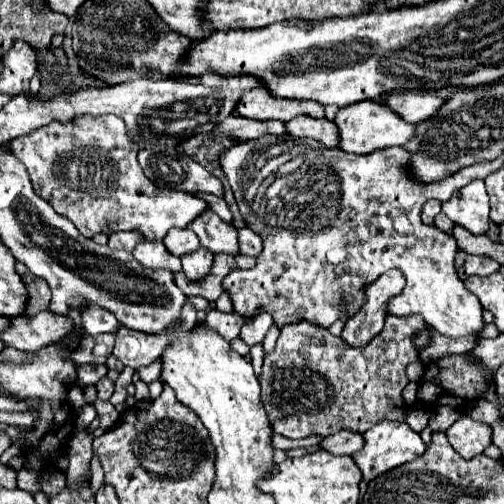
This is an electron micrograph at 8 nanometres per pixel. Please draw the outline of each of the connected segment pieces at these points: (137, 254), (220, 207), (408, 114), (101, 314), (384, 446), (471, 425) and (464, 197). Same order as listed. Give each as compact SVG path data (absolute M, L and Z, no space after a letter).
M143 239L135 249L133 249L133 257L137 261L141 261L141 265L149 265L149 269L157 269L157 267L163 267L163 269L169 269L171 273L177 273L181 271L181 259L173 257L163 241L149 241L149 239Z
M195 193L199 199L203 199L205 203L209 203L209 207L223 219L223 221L229 221L231 223L231 211L227 207L227 203L223 201L223 197L217 197L217 195L207 195L207 193Z
M395 91L389 93L389 97L383 101L385 107L389 107L393 113L397 113L403 121L417 123L425 121L425 117L433 117L437 109L441 107L441 97L433 97L429 93L417 93L417 91Z
M91 305L83 313L83 327L85 327L85 333L89 333L89 335L113 333L117 329L117 319L109 313L105 313L103 309L93 309L93 305Z
M381 421L381 423L373 425L373 429L363 433L363 441L365 441L363 449L359 453L355 453L353 459L355 459L357 467L361 469L365 481L371 481L371 479L395 469L397 465L413 461L425 453L425 443L421 441L419 433L415 433L407 423L397 423L397 421Z
M469 415L459 417L449 429L447 439L451 447L463 457L473 459L475 455L481 455L485 447L491 445L491 427L479 421L473 421Z
M475 179L461 187L443 203L443 213L473 235L485 235L489 229L489 197L483 179Z

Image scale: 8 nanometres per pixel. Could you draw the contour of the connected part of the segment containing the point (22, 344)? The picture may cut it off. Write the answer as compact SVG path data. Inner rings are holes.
M41 311L35 315L19 315L11 319L9 329L1 333L1 341L7 347L19 351L37 351L57 343L65 333L69 333L71 325L67 317L57 317L49 311Z

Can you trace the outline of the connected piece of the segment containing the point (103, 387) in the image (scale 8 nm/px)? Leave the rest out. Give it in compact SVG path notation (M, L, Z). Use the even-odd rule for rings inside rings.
M103 377L99 383L97 383L97 397L103 399L103 401L109 401L109 397L113 395L115 391L115 383L109 379L109 377Z

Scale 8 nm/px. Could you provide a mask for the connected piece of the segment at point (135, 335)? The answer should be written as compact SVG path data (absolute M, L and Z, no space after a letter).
M121 327L113 347L113 355L125 367L131 367L137 371L139 367L151 365L155 359L159 359L165 345L169 345L169 337L157 337L157 335L139 333L139 331Z

